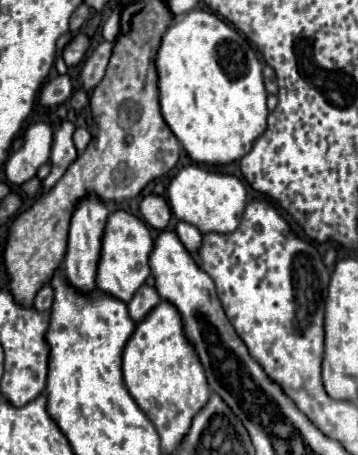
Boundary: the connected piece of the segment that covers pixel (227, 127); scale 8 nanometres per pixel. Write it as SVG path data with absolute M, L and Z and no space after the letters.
M194 8L176 18L162 36L158 54L160 110L194 162L230 164L240 160L266 128L262 66L250 44L220 16Z

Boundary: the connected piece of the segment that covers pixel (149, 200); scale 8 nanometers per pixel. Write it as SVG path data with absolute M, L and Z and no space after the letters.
M146 196L140 202L140 212L142 212L142 216L144 216L148 226L152 226L158 232L166 230L168 222L170 222L170 208L168 208L164 198L160 198L160 196Z

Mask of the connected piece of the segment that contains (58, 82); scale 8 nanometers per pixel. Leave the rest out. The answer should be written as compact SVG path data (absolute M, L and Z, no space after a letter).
M58 76L50 80L42 92L40 92L40 104L42 106L60 106L72 96L72 78L70 76Z

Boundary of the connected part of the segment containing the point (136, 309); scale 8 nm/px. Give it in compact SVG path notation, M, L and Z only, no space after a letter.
M140 286L140 290L134 294L132 302L128 304L128 312L130 312L130 318L134 322L142 322L158 304L162 302L162 298L158 296L156 288L154 286Z

